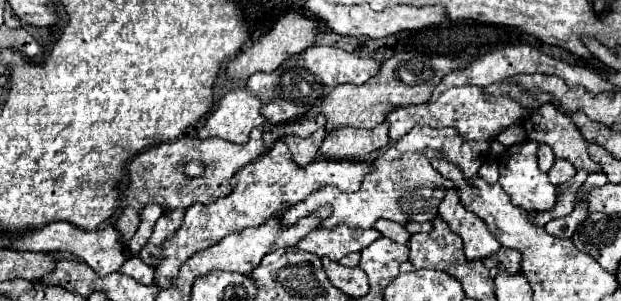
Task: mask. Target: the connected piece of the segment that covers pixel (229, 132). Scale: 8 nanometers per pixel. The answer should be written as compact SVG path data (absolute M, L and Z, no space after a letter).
M247 89L229 91L205 121L201 129L195 131L195 137L209 139L219 137L237 145L247 143L251 129L261 127L265 117L261 115L261 101L247 93Z

